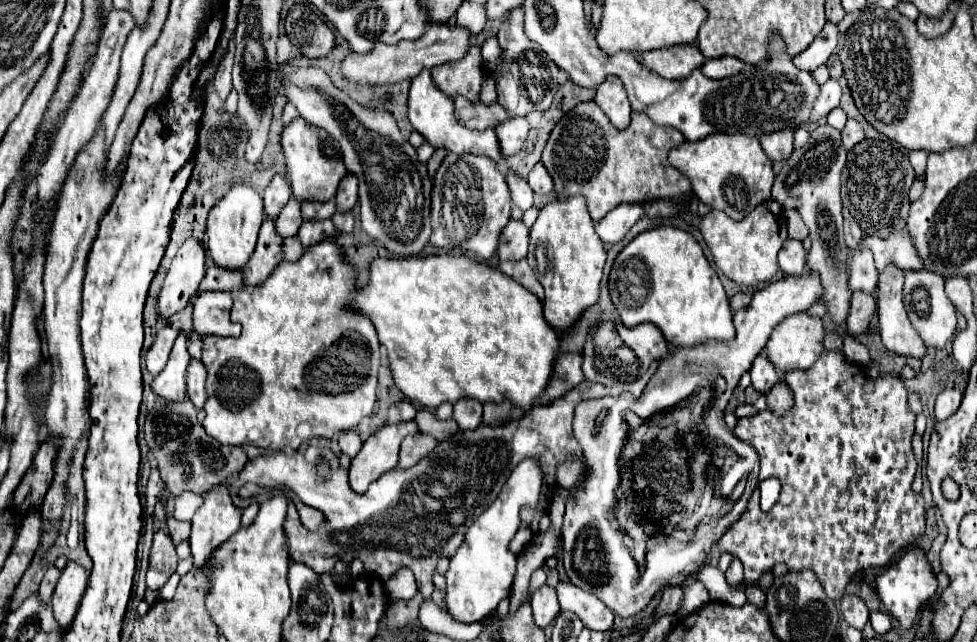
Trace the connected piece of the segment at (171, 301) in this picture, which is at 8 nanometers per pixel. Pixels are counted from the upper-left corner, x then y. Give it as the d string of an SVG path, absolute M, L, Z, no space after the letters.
M189 238L167 270L161 292L157 296L157 316L169 320L175 312L183 310L193 296L197 296L197 288L205 276L205 248Z

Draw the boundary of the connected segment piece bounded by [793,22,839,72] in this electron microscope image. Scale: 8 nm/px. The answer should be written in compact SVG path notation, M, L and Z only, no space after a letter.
M827 22L823 30L815 36L813 44L809 44L807 50L803 50L793 58L793 64L799 70L813 72L815 68L823 66L829 60L829 56L837 50L837 46L839 46L839 26Z

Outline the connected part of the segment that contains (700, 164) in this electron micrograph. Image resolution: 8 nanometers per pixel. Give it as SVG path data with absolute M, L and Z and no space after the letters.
M717 132L697 142L683 142L669 152L669 164L691 180L693 192L701 202L725 212L733 220L745 218L755 206L771 200L773 162L753 136Z

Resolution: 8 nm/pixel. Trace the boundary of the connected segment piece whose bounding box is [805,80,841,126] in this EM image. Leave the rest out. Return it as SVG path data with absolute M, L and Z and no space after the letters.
M827 80L823 86L821 86L821 92L811 108L811 116L805 120L805 126L807 124L813 124L817 122L819 118L827 116L833 108L839 106L839 100L841 100L841 86L837 80Z

